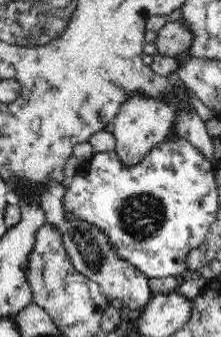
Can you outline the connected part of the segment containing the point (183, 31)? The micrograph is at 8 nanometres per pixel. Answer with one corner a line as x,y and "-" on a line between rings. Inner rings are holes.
182,21
166,22
154,38
156,44
154,55
174,57
186,53
186,50
190,49
192,40
194,37
192,37
190,29

